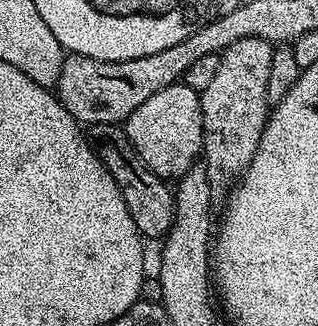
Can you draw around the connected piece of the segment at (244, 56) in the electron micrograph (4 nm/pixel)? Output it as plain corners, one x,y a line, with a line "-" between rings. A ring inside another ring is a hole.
243,37
241,41
235,41
221,52
211,85
199,92
203,113
203,166
207,181
211,181
214,200
221,201
228,196
255,157
255,149
271,110
267,80
273,48
274,44
259,37

